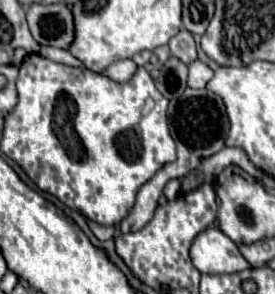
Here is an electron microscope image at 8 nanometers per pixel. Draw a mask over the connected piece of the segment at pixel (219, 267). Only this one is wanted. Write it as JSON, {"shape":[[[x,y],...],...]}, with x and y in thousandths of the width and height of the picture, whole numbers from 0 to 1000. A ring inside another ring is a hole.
{"shape":[[[756,772],[705,813],[691,840],[691,874],[705,908],[749,935],[865,929],[909,908],[865,854],[858,827],[844,827],[785,772]]]}

